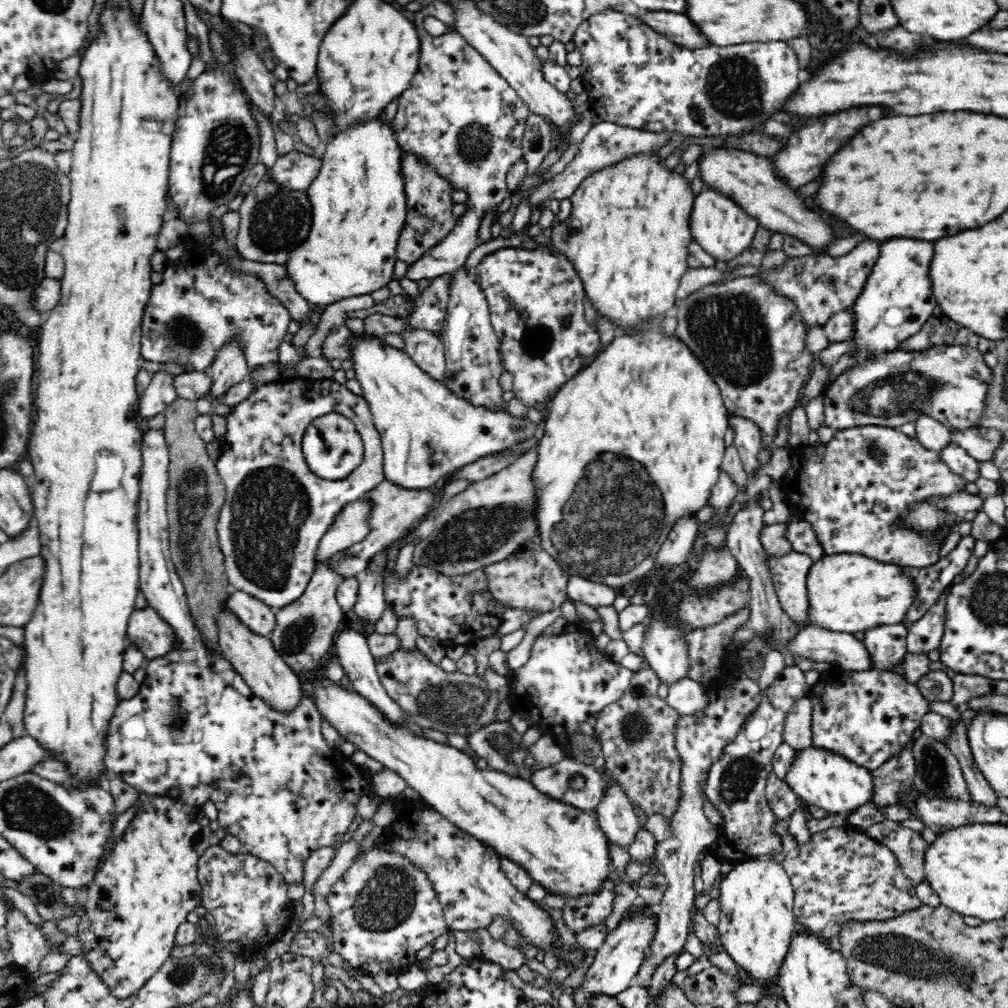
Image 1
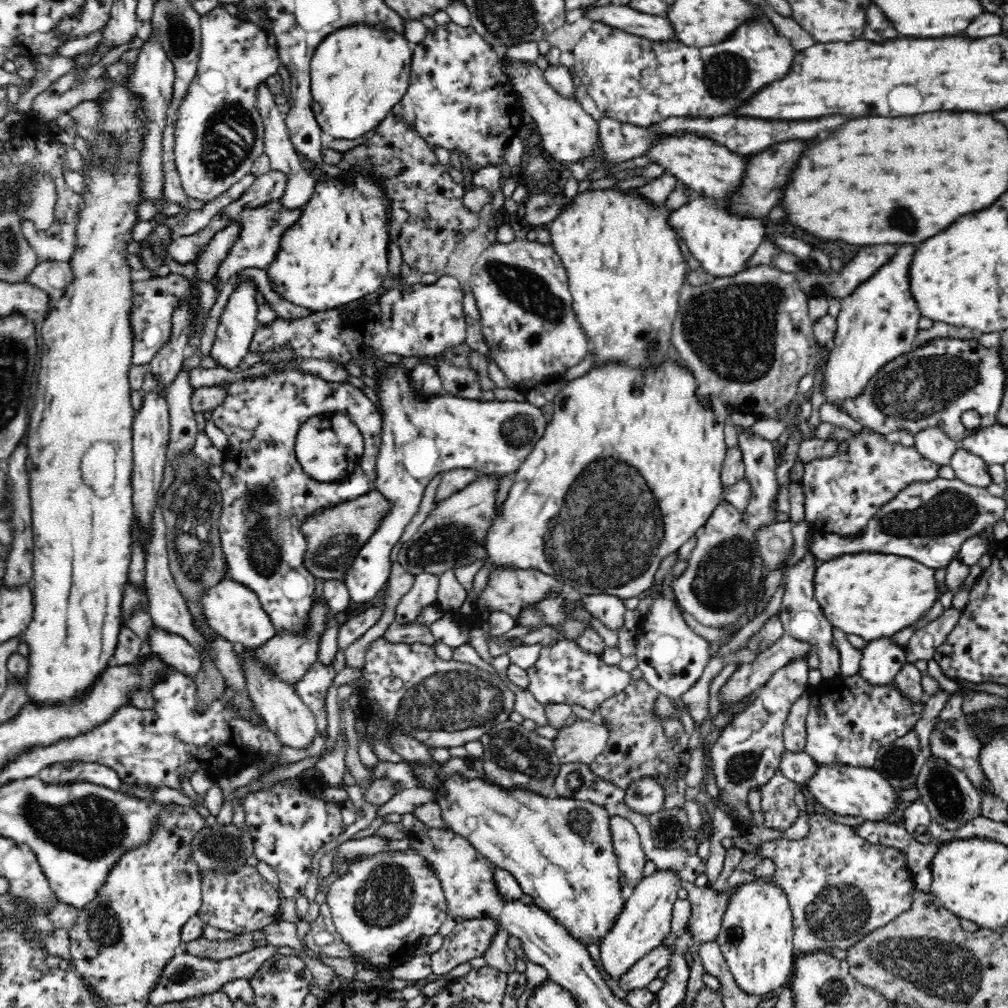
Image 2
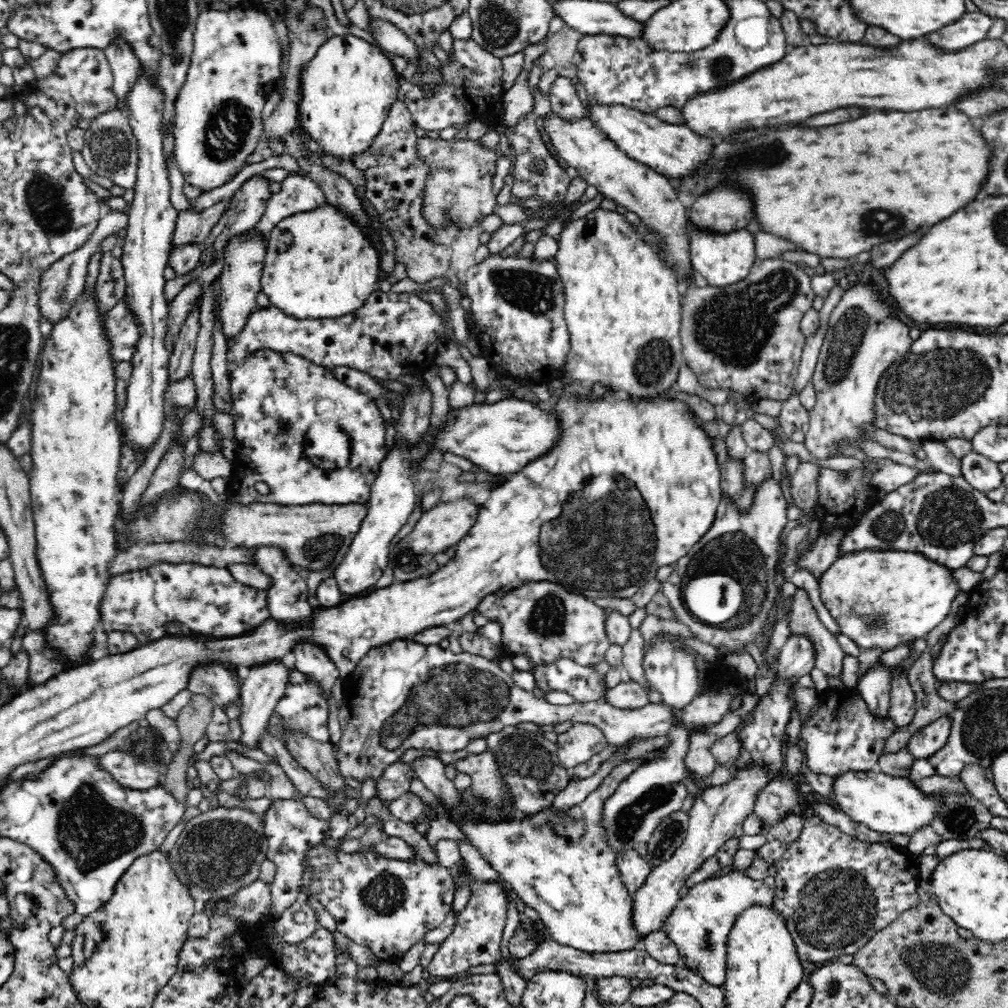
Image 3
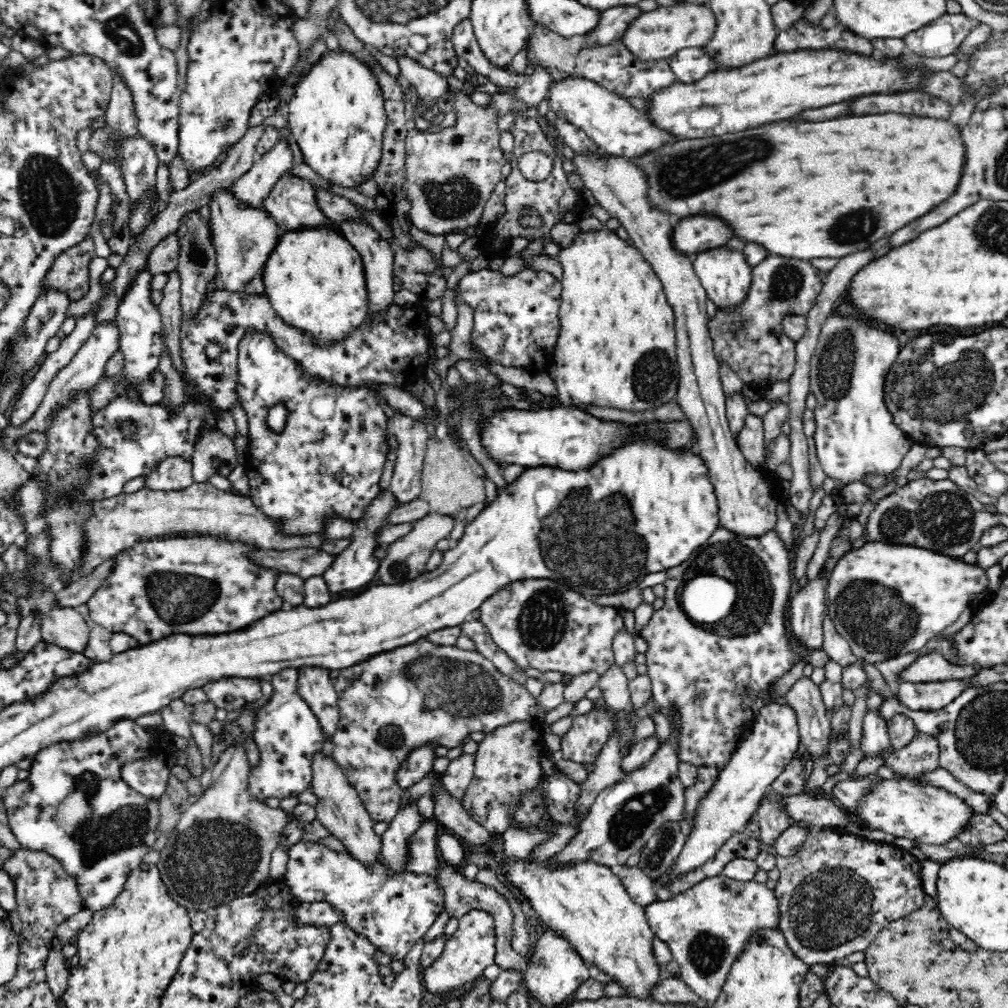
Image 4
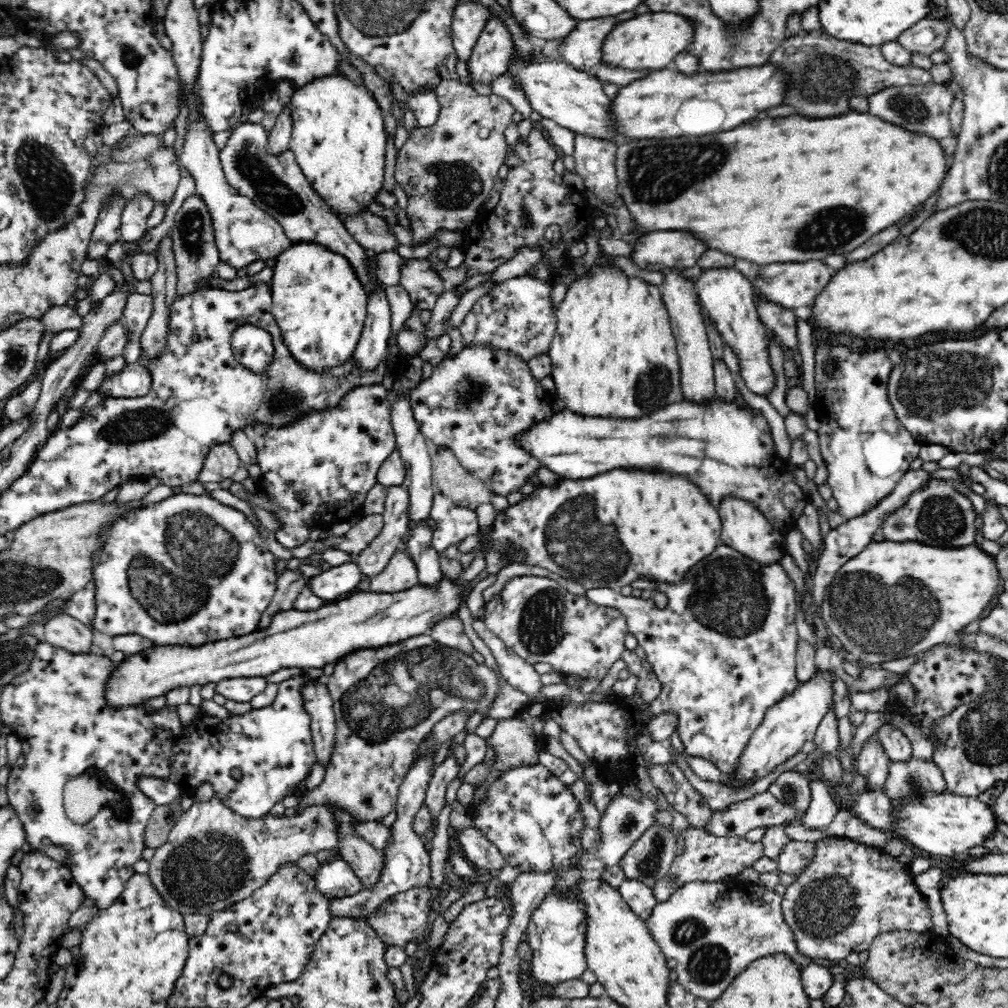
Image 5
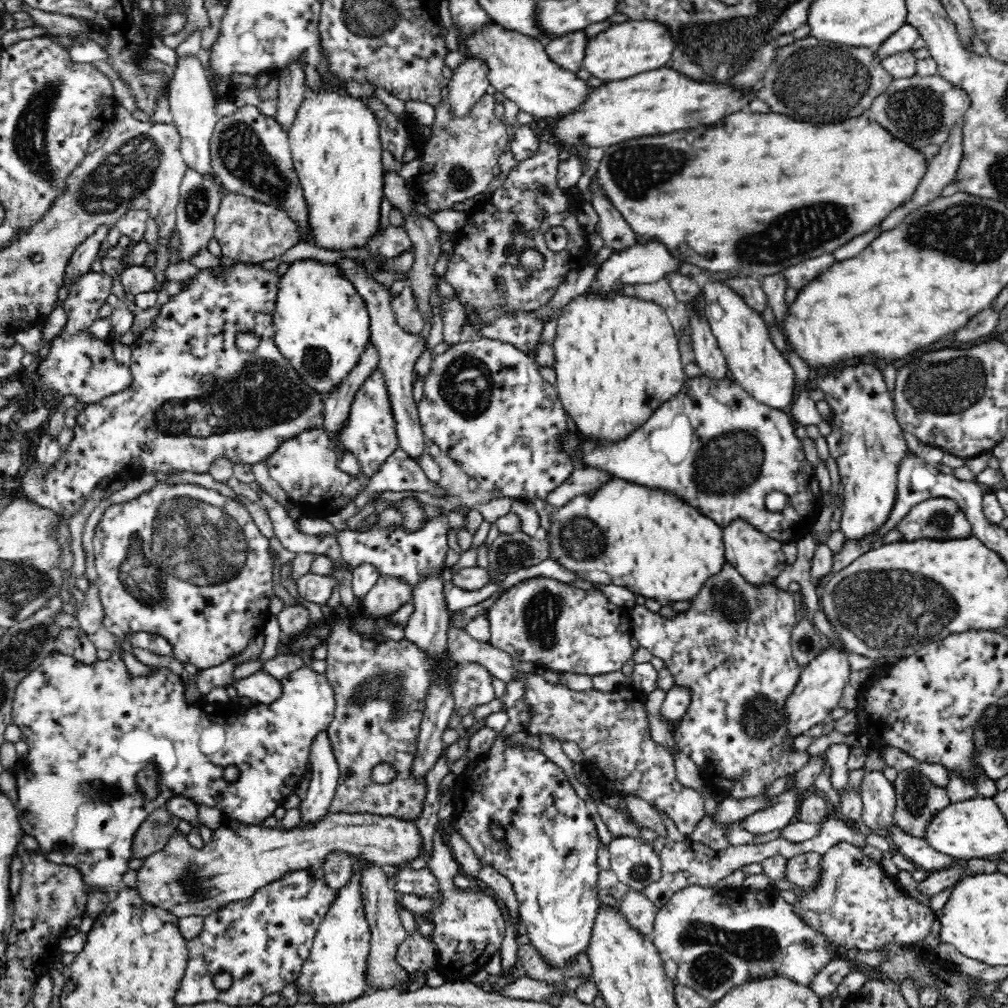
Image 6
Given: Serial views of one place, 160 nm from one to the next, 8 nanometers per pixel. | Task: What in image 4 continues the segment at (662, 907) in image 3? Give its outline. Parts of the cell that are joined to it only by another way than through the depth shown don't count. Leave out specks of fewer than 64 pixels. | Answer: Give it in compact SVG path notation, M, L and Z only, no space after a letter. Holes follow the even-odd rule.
M775 702L760 710L760 716L756 718L743 740L740 740L727 765L719 772L714 788L699 802L685 845L672 869L663 875L666 884L676 876L686 874L714 858L716 850L730 836L742 832L746 822L751 820L750 816L757 811L760 800L765 798L771 785L796 756L796 749L801 742L799 731L798 715L790 705Z

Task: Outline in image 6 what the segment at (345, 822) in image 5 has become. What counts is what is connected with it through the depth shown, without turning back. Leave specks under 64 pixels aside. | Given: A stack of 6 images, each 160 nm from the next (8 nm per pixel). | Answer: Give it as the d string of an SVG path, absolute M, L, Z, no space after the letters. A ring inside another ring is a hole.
M372 865L361 872L361 891L365 917L370 928L370 950L366 958L366 983L370 985L368 992L391 989L407 983L411 973L404 970L396 962L397 948L406 938L406 930L396 909L396 895L391 883L386 880L386 868Z

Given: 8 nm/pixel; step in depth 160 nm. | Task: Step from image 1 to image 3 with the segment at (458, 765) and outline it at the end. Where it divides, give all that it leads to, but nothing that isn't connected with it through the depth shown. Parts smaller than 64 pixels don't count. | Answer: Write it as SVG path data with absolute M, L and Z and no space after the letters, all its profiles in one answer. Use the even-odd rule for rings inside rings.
M643 758L618 764L597 790L564 815L550 807L521 819L499 822L460 818L459 828L469 842L526 906L538 912L549 936L560 944L590 953L624 952L642 946L644 936L636 931L633 920L633 895L621 879L617 855L608 847L604 828L598 825L604 800L642 764Z

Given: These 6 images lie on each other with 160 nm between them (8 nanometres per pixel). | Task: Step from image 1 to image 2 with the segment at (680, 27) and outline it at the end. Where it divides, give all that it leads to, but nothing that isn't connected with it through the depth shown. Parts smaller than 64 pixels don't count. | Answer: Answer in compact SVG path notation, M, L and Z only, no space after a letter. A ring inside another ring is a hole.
M628 4L588 6L584 8L582 16L651 41L670 41L674 38L668 17L638 12Z

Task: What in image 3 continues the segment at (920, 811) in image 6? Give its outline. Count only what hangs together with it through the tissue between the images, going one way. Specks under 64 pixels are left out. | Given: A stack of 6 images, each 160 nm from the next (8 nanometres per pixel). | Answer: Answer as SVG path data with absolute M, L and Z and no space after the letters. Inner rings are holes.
M944 716L932 725L923 727L914 733L906 742L904 749L915 759L927 759L946 744L946 738L950 734L951 720Z

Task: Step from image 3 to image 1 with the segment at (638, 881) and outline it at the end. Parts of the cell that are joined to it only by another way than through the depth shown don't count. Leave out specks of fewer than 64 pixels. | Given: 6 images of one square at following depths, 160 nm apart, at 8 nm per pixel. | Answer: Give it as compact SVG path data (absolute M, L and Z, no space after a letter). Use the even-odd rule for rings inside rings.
M614 780L596 806L596 817L609 843L629 850L638 831L642 830L630 799Z

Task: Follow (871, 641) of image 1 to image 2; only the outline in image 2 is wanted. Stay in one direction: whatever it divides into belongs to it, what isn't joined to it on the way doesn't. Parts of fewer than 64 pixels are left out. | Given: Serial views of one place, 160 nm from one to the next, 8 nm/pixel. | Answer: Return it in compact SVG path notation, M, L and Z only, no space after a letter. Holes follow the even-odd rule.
M890 637L866 643L861 650L859 675L871 686L892 684L902 666L908 663L903 647L890 642Z

